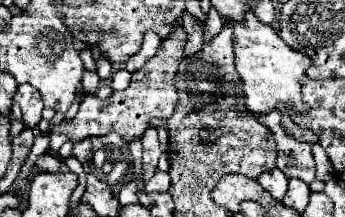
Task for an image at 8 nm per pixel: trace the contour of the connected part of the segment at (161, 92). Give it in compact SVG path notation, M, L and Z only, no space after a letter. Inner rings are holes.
M176 26L174 32L166 40L162 40L158 54L150 58L142 70L132 74L132 82L124 92L112 92L108 100L100 100L98 96L92 96L92 94L84 96L80 102L80 110L72 118L72 122L70 124L62 122L52 130L50 150L58 152L58 148L68 140L80 142L86 136L104 136L110 132L118 132L122 134L126 142L132 142L144 134L152 118L168 120L174 114L176 102L178 102L178 90L174 88L174 76L176 76L178 62L180 62L180 58L170 56L170 52L184 52L184 46L186 46L186 32L182 26Z

